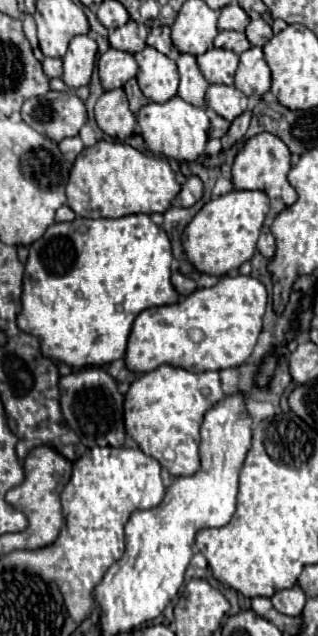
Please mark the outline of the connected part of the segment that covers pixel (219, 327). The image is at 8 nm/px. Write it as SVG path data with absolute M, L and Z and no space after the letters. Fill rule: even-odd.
M225 275L213 287L197 289L175 305L153 307L139 313L127 339L125 365L133 373L147 373L163 363L183 367L193 373L239 367L253 353L261 333L265 307L267 291L259 279ZM189 329L203 329L205 339L201 343L193 343L189 339Z

